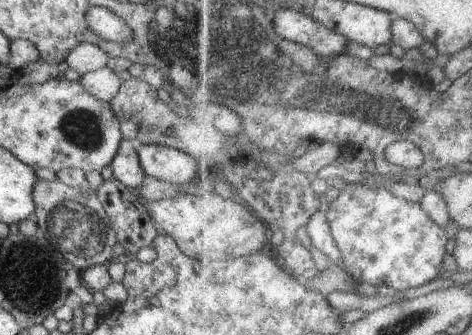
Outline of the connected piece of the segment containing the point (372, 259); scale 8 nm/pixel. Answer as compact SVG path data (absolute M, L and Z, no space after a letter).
M360 183L346 184L340 196L330 204L328 216L334 236L344 253L346 264L356 279L376 286L385 284L394 290L406 290L432 282L446 273L444 260L448 254L448 240L450 240L447 228L438 224L426 212L421 202L404 200L392 194L388 184L381 184L373 190Z

